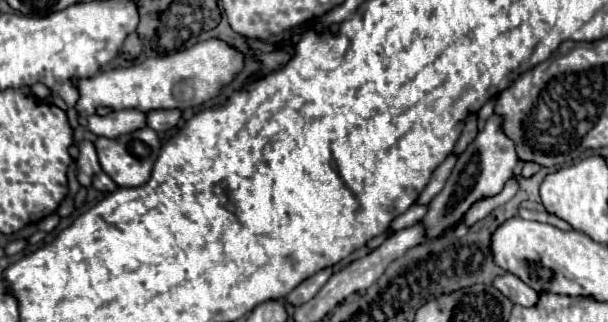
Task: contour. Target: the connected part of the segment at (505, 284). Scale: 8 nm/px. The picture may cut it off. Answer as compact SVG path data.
M505 274L505 276L497 276L493 286L497 290L501 290L513 304L521 304L521 306L535 306L539 292L533 290L531 286L527 286L525 282L521 282L521 278L517 278L515 274Z

